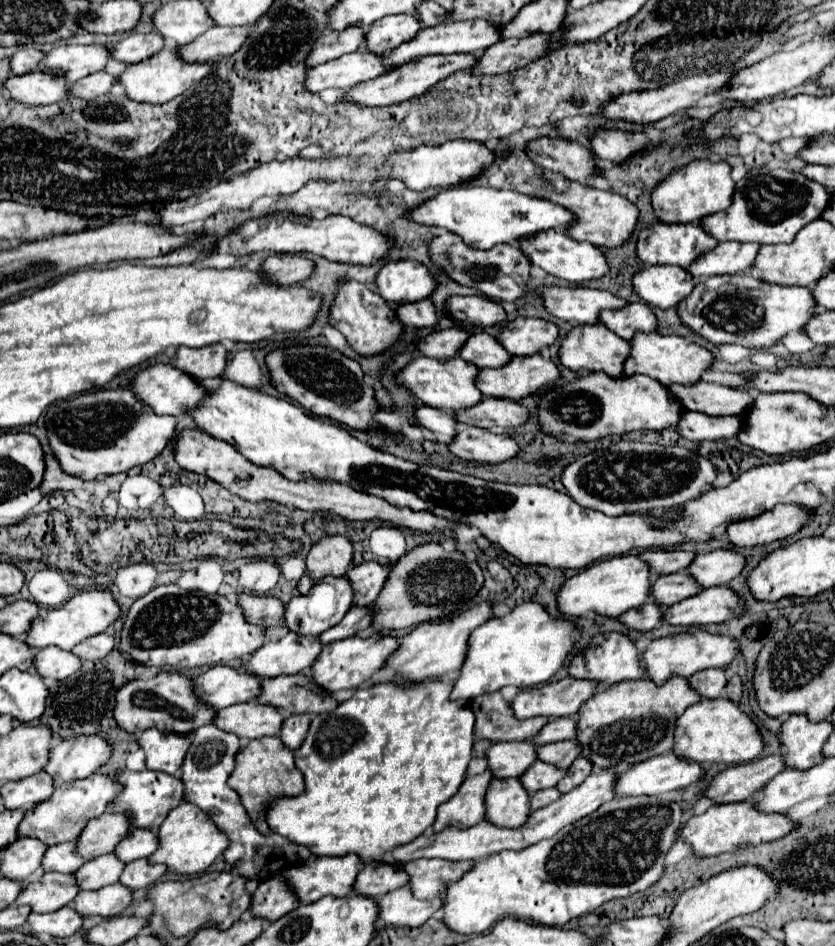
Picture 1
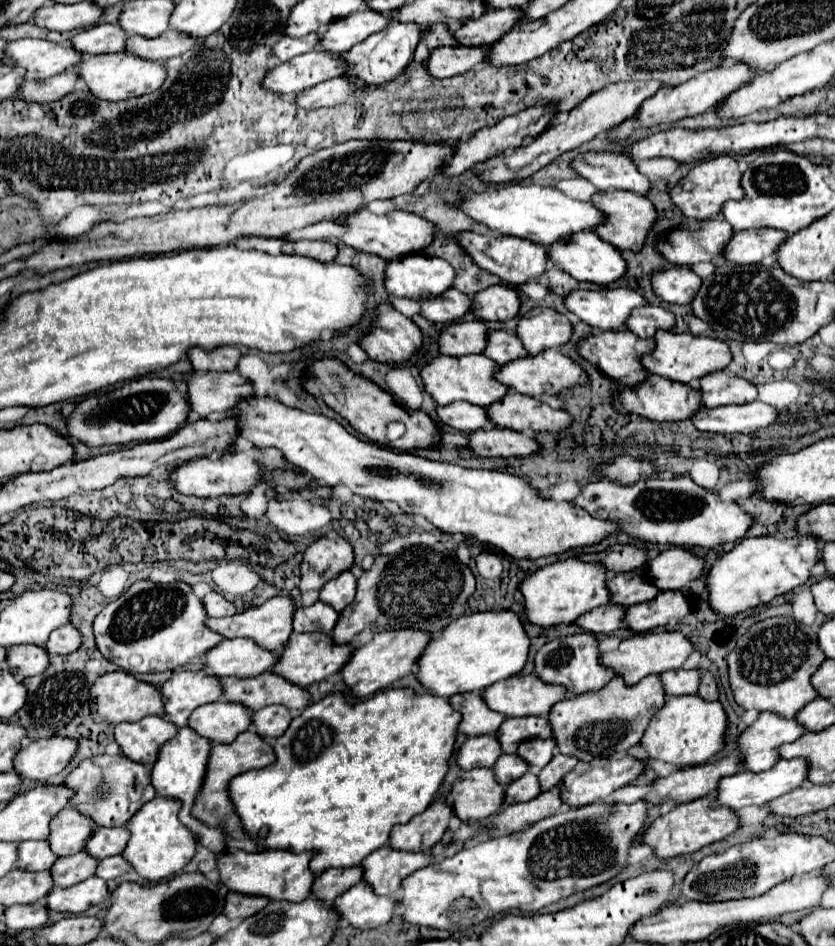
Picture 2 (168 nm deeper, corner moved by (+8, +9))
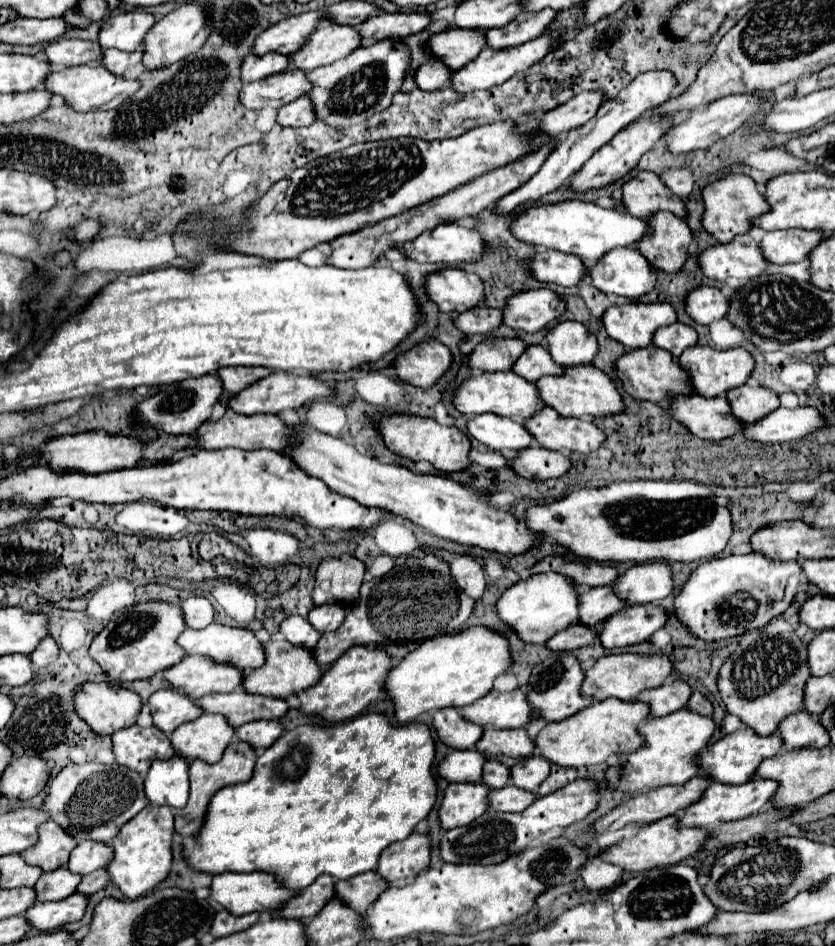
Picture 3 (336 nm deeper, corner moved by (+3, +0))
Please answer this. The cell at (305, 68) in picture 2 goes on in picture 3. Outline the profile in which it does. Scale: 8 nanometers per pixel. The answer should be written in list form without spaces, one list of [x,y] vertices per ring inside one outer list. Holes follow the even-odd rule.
[[[289,66],[285,72],[245,84],[241,90],[241,102],[249,110],[261,110],[261,108],[277,110],[309,94],[309,88],[313,86],[307,80],[307,72]]]

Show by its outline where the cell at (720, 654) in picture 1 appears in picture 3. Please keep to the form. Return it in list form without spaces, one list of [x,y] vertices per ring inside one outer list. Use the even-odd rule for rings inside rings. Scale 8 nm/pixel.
[[[611,654],[603,656],[595,662],[593,668],[585,672],[585,682],[583,682],[583,694],[593,696],[595,700],[605,700],[605,698],[619,698],[619,700],[635,700],[643,690],[657,688],[665,682],[667,676],[673,672],[673,662],[667,654]]]

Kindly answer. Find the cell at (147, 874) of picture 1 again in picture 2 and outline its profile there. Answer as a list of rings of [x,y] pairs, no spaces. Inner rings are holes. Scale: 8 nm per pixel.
[[[114,855],[114,857],[106,857],[106,859],[100,859],[98,867],[96,867],[96,877],[108,881],[108,879],[116,879],[124,873],[128,873],[130,867],[128,863],[124,863],[124,857],[122,855]]]

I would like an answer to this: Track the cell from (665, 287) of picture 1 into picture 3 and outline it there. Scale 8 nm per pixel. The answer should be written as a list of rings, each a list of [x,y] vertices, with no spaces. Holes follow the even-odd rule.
[[[699,286],[685,296],[685,312],[697,324],[711,324],[725,316],[729,302],[717,288]]]

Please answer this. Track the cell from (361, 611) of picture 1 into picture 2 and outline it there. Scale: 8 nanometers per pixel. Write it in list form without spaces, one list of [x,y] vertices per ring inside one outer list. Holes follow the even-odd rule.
[[[316,601],[312,607],[298,607],[292,619],[292,629],[296,633],[312,633],[312,631],[322,631],[330,633],[332,627],[336,625],[338,613],[332,611],[326,603]]]

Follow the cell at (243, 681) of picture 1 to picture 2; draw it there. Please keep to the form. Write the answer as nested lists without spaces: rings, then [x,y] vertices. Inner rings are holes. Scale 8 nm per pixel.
[[[180,671],[160,687],[160,693],[166,717],[176,727],[184,727],[196,707],[222,699],[222,685],[202,671]]]

